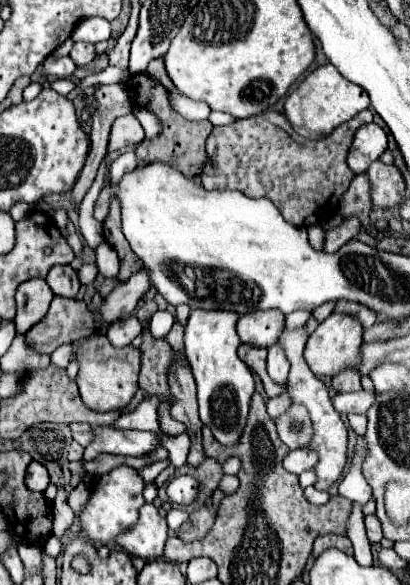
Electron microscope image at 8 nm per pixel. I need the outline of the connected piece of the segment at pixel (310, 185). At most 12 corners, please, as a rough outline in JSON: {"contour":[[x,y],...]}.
{"contour":[[266,110],[206,140],[206,190],[274,202],[286,222],[330,220],[364,110],[298,144]]}

